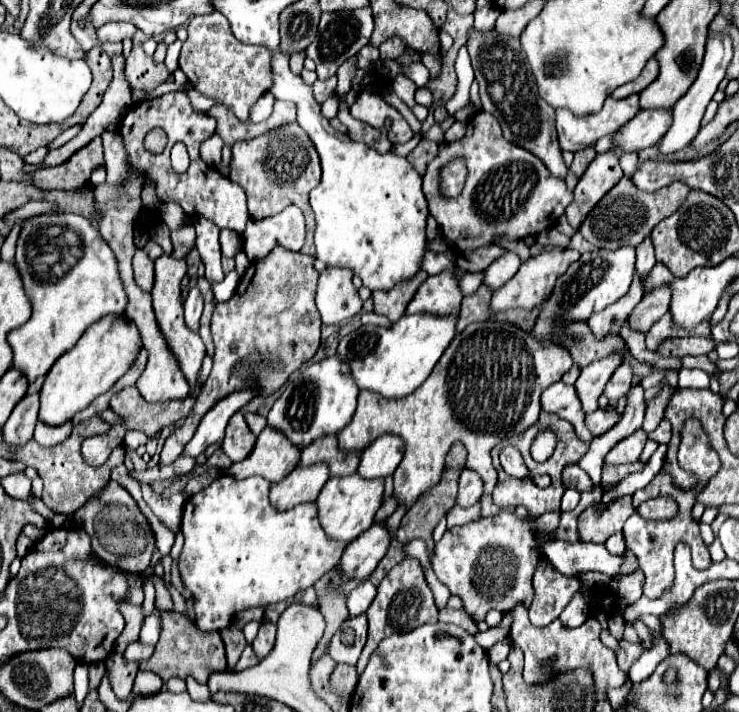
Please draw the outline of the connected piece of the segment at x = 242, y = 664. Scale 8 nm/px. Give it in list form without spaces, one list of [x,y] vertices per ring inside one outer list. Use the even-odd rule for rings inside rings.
[[[247,645],[245,651],[243,651],[243,655],[241,655],[241,659],[239,659],[239,663],[235,665],[235,669],[237,669],[237,671],[239,671],[239,669],[247,669],[247,667],[253,667],[253,665],[257,665],[257,663],[259,663],[257,655],[253,653],[251,645]]]

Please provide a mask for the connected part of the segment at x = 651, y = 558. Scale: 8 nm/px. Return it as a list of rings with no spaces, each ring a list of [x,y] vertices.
[[[659,473],[655,475],[655,479],[643,487],[641,491],[635,491],[633,494],[633,505],[637,507],[639,503],[659,497],[659,495],[671,495],[677,505],[679,505],[679,513],[673,521],[645,521],[637,515],[637,511],[633,513],[625,522],[623,527],[623,535],[626,548],[634,553],[639,561],[639,565],[645,571],[645,585],[643,585],[643,595],[649,599],[657,599],[665,593],[665,589],[669,589],[669,585],[673,585],[673,549],[677,547],[677,543],[685,541],[685,545],[691,547],[691,556],[693,562],[698,562],[701,569],[706,569],[711,563],[711,556],[707,545],[703,543],[701,535],[699,535],[699,525],[693,523],[691,519],[691,507],[695,505],[695,495],[697,491],[681,491],[679,487],[675,487],[673,477],[669,473]]]

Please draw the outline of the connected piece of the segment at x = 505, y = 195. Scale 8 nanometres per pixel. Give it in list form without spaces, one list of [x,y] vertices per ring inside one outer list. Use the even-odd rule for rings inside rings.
[[[477,111],[467,121],[467,133],[459,141],[443,141],[439,151],[461,151],[467,159],[467,183],[457,199],[443,199],[435,195],[435,159],[427,165],[423,177],[423,191],[429,199],[429,211],[441,227],[443,237],[459,251],[469,253],[485,245],[493,245],[501,235],[509,239],[525,239],[527,235],[539,235],[553,225],[563,213],[573,193],[567,191],[565,181],[553,177],[541,159],[533,153],[509,143],[501,135],[499,121]]]

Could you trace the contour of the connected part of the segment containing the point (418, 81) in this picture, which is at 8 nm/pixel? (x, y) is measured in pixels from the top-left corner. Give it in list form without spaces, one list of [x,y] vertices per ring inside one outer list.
[[[421,61],[415,63],[413,67],[409,65],[407,69],[403,69],[403,73],[405,73],[417,87],[423,87],[423,85],[429,81],[429,77],[431,77],[431,75],[429,75],[429,69],[427,69]]]

